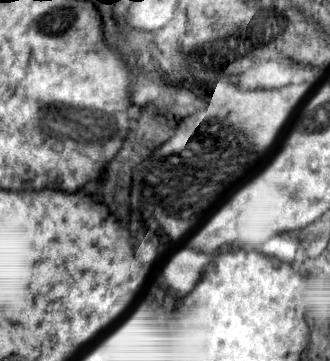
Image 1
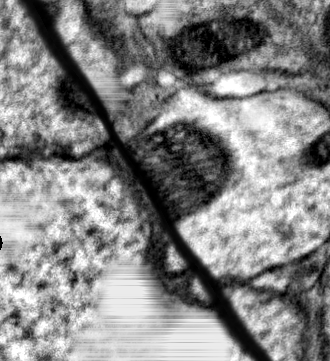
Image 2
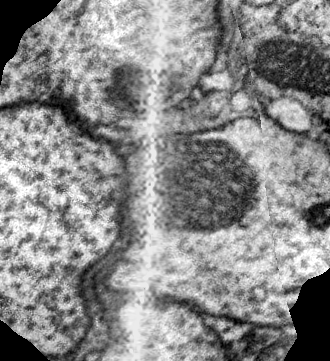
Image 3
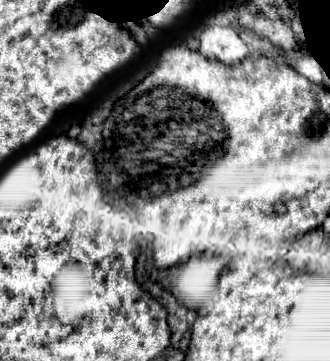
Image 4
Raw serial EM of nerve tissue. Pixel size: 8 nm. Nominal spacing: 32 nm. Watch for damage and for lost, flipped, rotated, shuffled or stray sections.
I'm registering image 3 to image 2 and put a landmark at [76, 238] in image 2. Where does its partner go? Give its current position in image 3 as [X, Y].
[46, 206]

